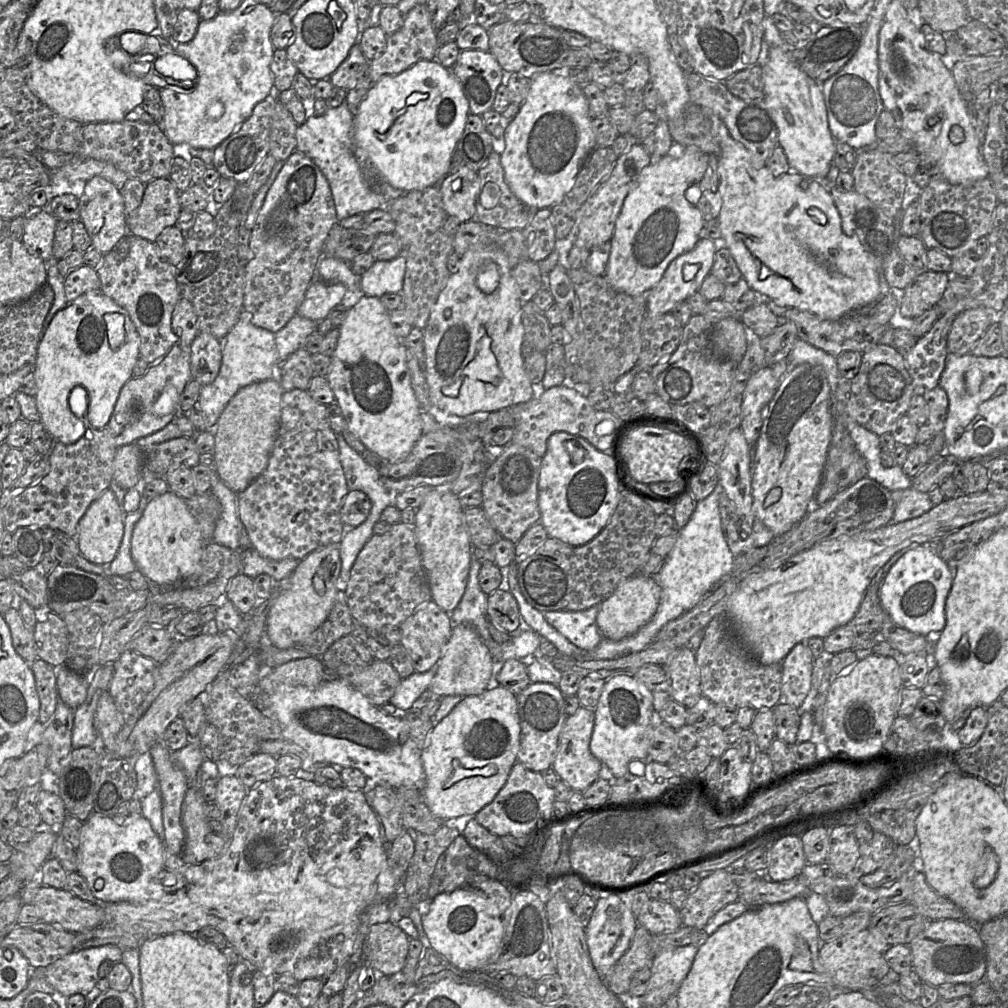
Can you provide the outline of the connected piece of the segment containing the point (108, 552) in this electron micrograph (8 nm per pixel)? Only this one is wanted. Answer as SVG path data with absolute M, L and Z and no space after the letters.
M107 488L88 507L79 521L76 541L80 553L95 564L110 564L115 558L124 535L124 514L114 492Z

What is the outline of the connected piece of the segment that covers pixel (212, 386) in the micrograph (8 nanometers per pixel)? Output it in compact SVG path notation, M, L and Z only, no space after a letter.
M241 314L239 321L224 338L222 361L218 375L210 384L201 387L199 405L207 430L214 430L218 418L230 399L243 387L277 376L275 334L255 326L249 315Z

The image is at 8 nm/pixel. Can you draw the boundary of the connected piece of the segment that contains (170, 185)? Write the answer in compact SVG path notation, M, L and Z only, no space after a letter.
M170 177L155 178L146 184L140 206L128 217L128 232L155 242L164 228L176 225L181 209L180 192Z

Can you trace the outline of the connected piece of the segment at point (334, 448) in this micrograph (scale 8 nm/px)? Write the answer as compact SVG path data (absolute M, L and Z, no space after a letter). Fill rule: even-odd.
M294 389L284 391L282 395L280 425L276 440L269 458L266 469L241 492L237 493L238 510L240 519L247 530L252 546L260 555L266 558L281 560L284 558L295 558L301 560L312 551L329 544L339 544L347 528L341 521L341 508L343 500L349 489L347 487L344 471L339 459L339 448L337 434L330 426L327 405L314 400L307 390Z

